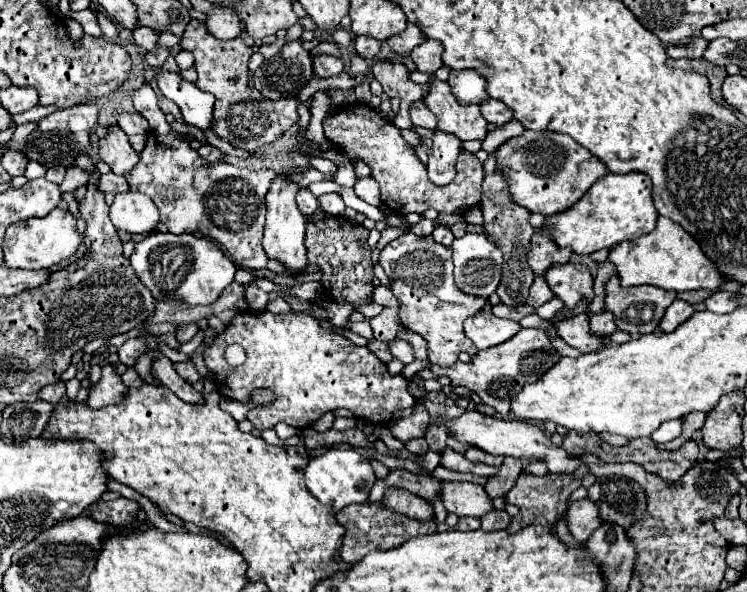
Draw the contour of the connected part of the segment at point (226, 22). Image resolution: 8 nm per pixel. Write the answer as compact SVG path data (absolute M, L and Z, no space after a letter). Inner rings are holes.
M223 4L211 6L211 10L207 12L205 26L207 26L207 32L217 40L239 38L245 32L243 20L239 18L239 14L235 14L229 6L223 6Z

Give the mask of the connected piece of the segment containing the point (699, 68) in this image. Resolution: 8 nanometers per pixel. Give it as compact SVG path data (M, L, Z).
M667 58L667 64L669 66L675 66L675 68L683 68L683 70L693 70L693 72L699 72L703 76L707 76L709 84L711 84L711 96L715 102L723 102L723 96L721 96L721 84L727 76L725 68L723 66L717 66L717 64L711 64L711 62L705 62L703 58L699 60L689 60L689 58L683 58L683 60L673 60L673 58Z

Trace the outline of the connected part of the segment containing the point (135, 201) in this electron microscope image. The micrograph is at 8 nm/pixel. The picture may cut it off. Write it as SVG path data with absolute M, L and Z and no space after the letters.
M123 192L115 196L111 204L111 222L117 230L125 230L131 234L153 232L159 222L159 212L149 196Z

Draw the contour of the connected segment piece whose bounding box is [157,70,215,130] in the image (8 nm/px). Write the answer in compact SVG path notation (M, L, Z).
M161 70L157 72L159 72L157 86L161 88L165 98L173 100L179 106L185 124L197 126L199 130L209 130L213 126L215 96L199 90L191 82L185 82L175 72L161 72Z

